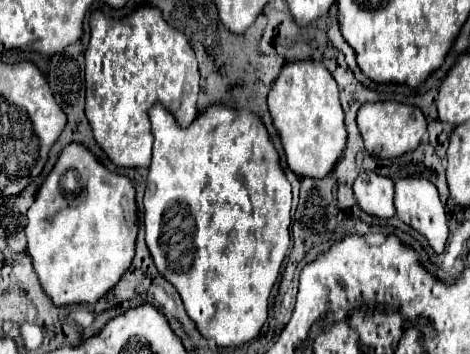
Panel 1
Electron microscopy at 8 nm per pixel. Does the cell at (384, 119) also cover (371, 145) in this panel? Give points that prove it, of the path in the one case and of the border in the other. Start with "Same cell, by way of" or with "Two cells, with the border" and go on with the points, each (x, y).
Same cell, by way of (377, 132)

